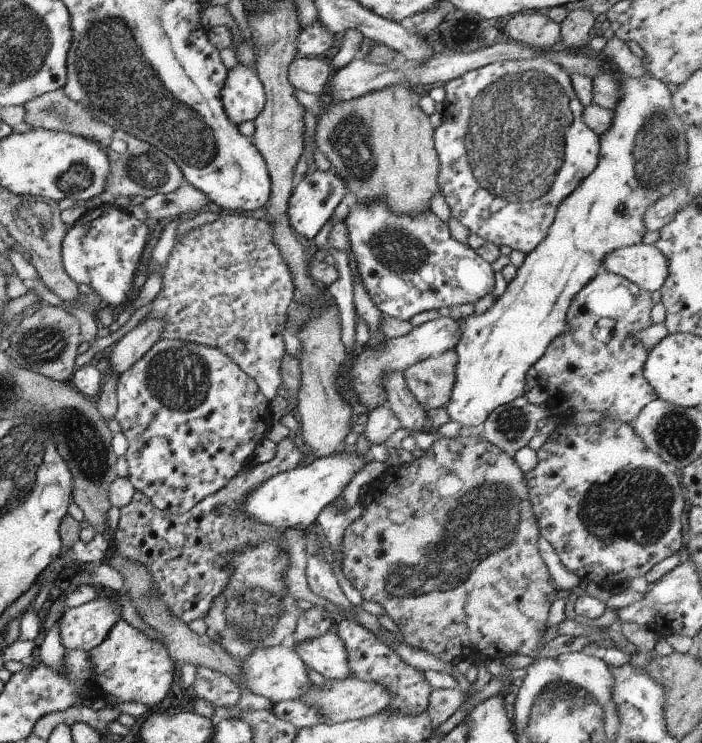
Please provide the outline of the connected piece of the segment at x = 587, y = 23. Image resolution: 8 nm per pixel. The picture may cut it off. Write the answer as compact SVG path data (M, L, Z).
M584 9L570 10L568 16L561 22L561 40L567 48L582 48L589 44L590 33L596 31L595 17Z

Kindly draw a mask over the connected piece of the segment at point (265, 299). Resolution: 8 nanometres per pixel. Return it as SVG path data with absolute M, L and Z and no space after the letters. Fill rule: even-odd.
M220 214L216 221L193 228L180 236L164 266L156 264L154 260L149 262L149 275L160 272L162 286L150 303L150 312L140 321L163 319L162 339L180 339L219 348L256 381L269 401L282 387L280 369L286 353L283 332L290 308L294 305L295 290L292 273L275 245L272 233L271 221L242 214Z

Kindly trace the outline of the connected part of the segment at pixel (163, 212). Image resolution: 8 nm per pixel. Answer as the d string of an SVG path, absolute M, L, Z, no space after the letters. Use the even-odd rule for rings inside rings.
M185 183L174 192L158 193L146 198L141 206L152 219L178 216L177 219L182 220L184 217L198 214L207 202L210 200L201 190Z

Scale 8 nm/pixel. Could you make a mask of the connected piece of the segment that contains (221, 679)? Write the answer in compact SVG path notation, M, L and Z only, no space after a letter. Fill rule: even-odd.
M198 665L193 683L194 692L198 698L212 702L215 708L226 709L237 706L242 690L232 682L232 679L206 665Z

